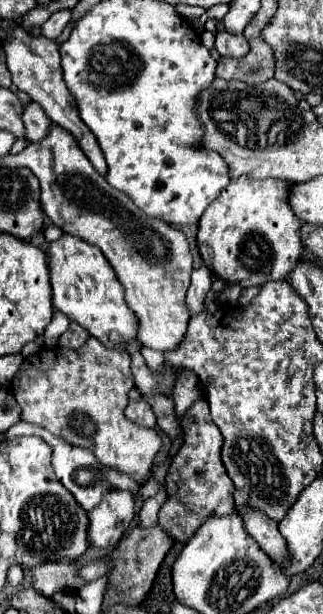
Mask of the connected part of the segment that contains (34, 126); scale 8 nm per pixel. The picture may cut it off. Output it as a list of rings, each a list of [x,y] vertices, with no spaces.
[[[30,100],[24,106],[24,126],[26,126],[26,138],[30,142],[42,140],[48,134],[48,126],[50,126],[50,118],[46,118],[46,112],[42,110],[42,106],[38,106],[38,102]]]

